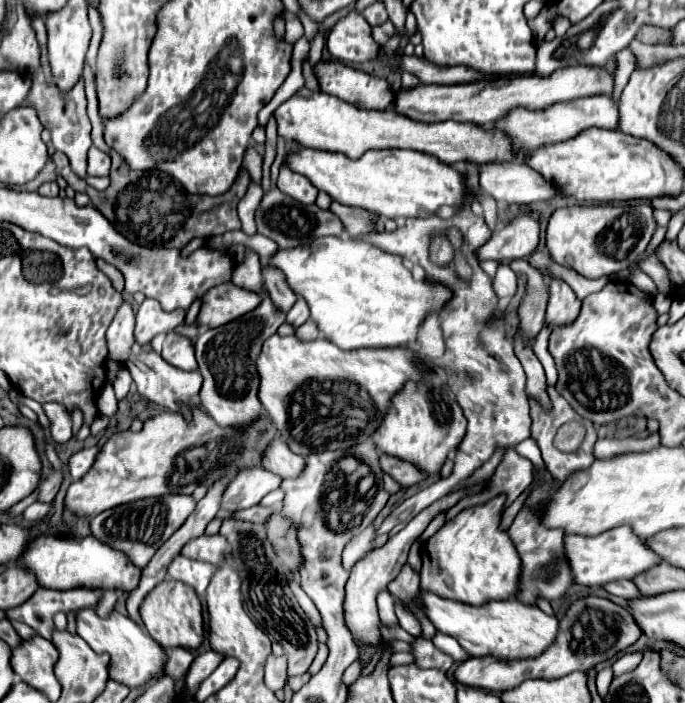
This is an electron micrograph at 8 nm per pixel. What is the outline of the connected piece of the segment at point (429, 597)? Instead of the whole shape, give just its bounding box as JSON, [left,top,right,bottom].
[420,592,560,660]

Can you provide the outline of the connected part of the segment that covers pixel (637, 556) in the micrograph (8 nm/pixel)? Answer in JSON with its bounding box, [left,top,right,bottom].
[564,526,660,586]

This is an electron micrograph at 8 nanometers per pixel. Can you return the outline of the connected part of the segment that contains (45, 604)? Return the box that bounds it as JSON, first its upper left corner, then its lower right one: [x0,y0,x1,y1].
[8,588,104,638]

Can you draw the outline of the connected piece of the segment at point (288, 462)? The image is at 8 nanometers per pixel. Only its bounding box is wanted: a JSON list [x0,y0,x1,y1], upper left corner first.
[262,438,306,478]

